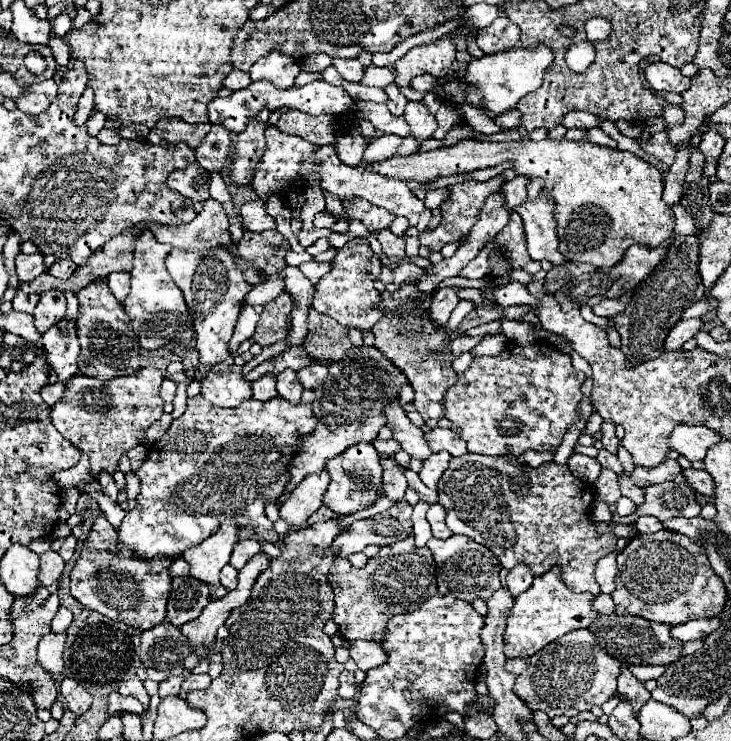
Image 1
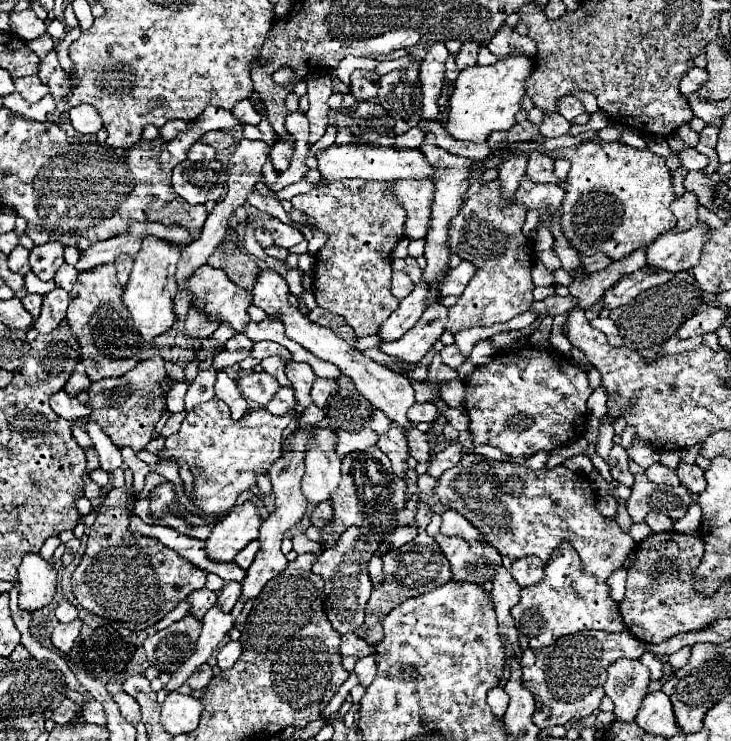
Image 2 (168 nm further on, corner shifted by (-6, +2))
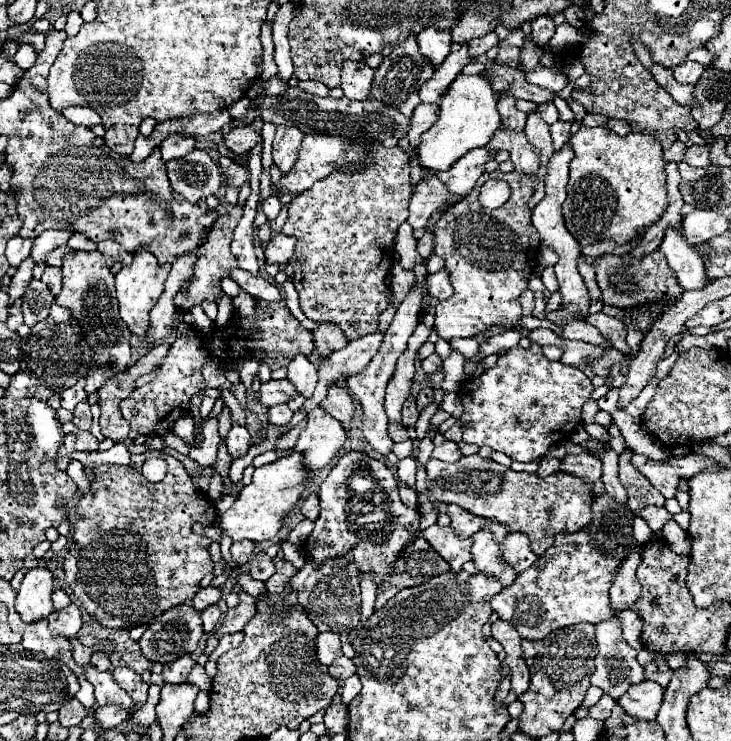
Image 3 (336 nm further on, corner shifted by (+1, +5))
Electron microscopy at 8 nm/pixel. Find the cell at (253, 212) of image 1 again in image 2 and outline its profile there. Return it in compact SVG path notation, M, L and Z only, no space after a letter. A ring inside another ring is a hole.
M269 218L265 224L263 224L271 234L273 234L273 240L277 246L283 246L283 248L291 248L291 246L297 246L299 242L303 242L303 234L283 222L279 222L277 218Z

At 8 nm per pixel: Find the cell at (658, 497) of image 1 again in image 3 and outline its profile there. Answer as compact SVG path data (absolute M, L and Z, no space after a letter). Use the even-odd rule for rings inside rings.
M632 449L622 451L620 455L620 481L628 491L628 507L636 513L648 505L664 505L664 495L646 481L646 477L632 467Z

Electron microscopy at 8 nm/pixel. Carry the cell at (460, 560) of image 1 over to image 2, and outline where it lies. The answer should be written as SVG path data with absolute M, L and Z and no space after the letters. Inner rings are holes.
M435 534L437 544L447 556L455 582L471 582L487 586L501 566L501 554L487 542L467 542L463 538L447 538Z

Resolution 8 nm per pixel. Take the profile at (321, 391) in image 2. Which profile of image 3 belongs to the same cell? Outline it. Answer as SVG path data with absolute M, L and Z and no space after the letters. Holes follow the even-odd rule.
M330 387L328 397L320 403L334 419L338 419L346 431L352 429L352 417L354 417L354 399L352 395L342 387Z

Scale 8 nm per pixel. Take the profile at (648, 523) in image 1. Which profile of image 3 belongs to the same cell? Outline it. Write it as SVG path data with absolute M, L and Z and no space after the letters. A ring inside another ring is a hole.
M644 507L640 517L650 525L652 531L660 531L672 519L672 513L668 513L666 507Z

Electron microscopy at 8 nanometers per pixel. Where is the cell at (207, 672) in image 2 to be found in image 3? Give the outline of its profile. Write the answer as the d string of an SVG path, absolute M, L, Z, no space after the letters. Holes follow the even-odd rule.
M184 655L168 665L164 665L162 669L162 677L164 677L164 683L186 683L186 677L190 673L190 669L194 667L196 663L192 661L190 655Z

